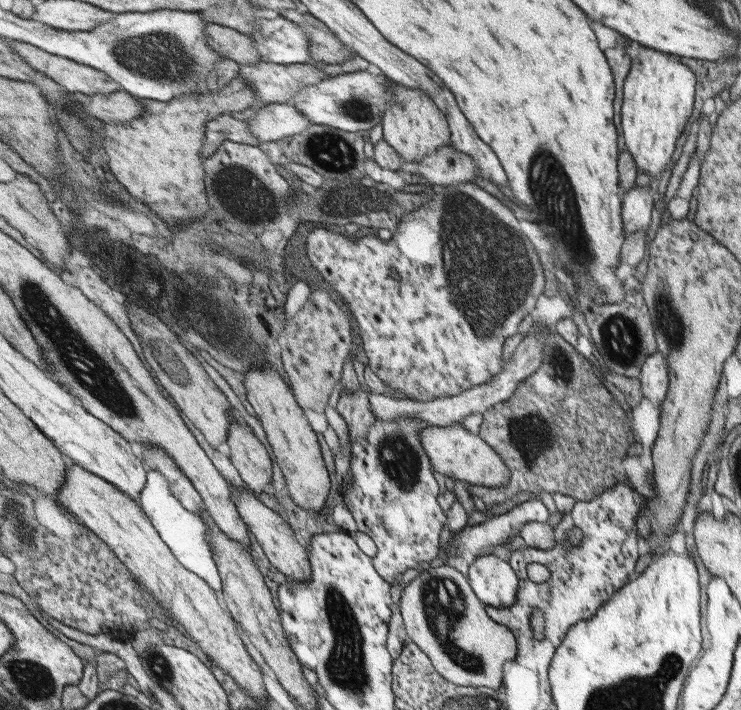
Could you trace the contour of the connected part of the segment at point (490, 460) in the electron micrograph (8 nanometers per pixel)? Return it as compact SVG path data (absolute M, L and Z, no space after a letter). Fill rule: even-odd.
M460 424L451 426L426 426L418 432L426 455L430 457L435 472L452 480L465 480L474 486L503 488L510 483L510 468L498 456L497 449L491 447L478 435L469 432Z

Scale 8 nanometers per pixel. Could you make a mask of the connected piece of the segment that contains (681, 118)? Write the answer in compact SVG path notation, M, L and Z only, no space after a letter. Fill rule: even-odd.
M641 47L637 57L630 61L630 69L622 85L622 105L620 106L620 127L624 149L629 152L636 170L646 175L657 176L671 162L675 150L675 136L679 138L685 122L691 116L695 94L695 78L687 65L679 62L675 56L657 52L651 48Z

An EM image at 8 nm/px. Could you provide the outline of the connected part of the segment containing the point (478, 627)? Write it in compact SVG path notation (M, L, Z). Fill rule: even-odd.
M444 562L444 564L435 564L435 568L427 568L423 573L419 573L414 579L412 579L401 591L399 599L400 615L405 626L405 632L407 633L407 641L411 641L413 644L418 645L422 649L423 654L430 659L430 663L433 665L435 672L438 672L445 680L450 681L457 686L481 686L491 690L497 690L500 684L503 683L503 666L508 660L516 658L517 651L517 638L510 632L506 626L499 624L498 622L491 620L489 614L486 612L486 606L482 600L479 600L474 592L474 588L470 584L470 578L463 576L459 573L459 568L450 568Z

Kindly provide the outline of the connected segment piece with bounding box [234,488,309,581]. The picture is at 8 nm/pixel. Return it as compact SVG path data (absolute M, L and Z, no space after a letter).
M247 488L234 490L235 505L238 506L239 516L246 522L247 529L249 529L251 534L257 539L257 543L261 546L269 563L283 574L287 580L308 581L309 562L307 562L305 550L297 544L297 540L293 538L291 528L283 522L283 518L277 516L273 510L265 508Z

